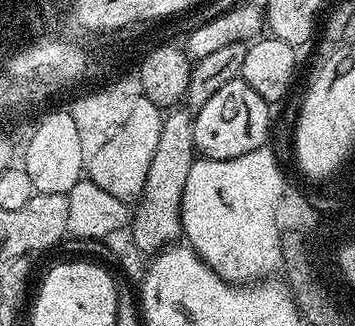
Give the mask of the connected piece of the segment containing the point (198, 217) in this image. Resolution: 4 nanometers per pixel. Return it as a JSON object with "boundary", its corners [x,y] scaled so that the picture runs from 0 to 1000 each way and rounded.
{"boundary":[[[749,448],[707,460],[707,472],[673,472],[673,485],[594,491],[546,488],[515,577],[510,607],[510,709],[530,758],[606,840],[659,877],[690,877],[690,847],[724,847],[724,822],[769,822],[780,810],[780,699],[769,699],[769,626],[780,626],[780,589],[792,589],[792,546],[803,534],[780,479]]]}

